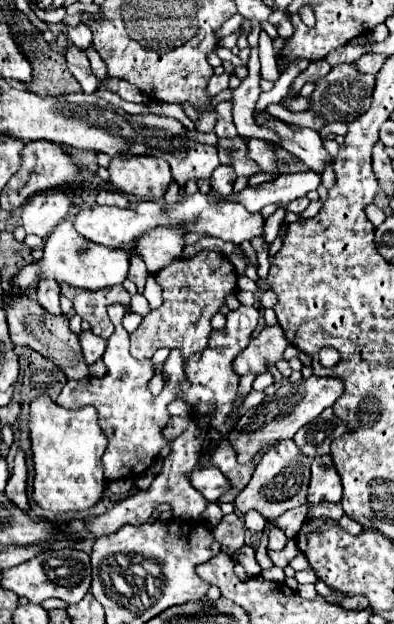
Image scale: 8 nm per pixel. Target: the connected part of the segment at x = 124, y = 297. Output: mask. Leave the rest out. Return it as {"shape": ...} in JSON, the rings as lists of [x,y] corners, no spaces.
{"shape":[[[60,284],[62,294],[72,300],[76,312],[92,326],[92,332],[100,338],[110,338],[114,332],[112,322],[108,320],[106,308],[108,304],[122,302],[128,304],[128,292],[124,286],[112,286],[112,288],[100,288],[96,292],[88,292],[84,288],[72,288],[68,284]]]}

